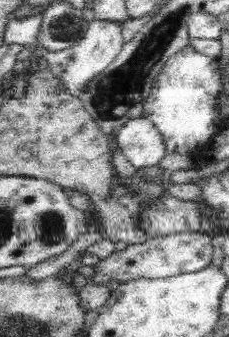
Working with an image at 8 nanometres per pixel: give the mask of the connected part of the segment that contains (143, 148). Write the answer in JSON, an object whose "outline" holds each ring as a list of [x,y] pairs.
{"outline":[[[144,119],[128,121],[114,140],[122,156],[138,170],[158,166],[166,155],[162,139],[152,127]]]}

